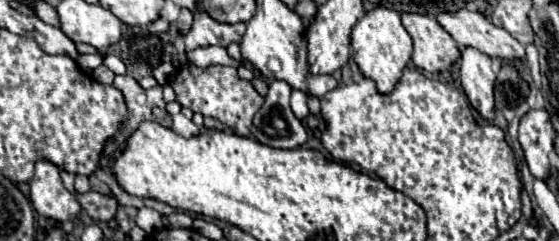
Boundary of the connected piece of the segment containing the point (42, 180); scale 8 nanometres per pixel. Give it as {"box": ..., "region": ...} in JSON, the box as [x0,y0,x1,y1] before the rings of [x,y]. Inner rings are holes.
{"box":[30,159,80,221],"region":[[[38,159],[34,167],[34,177],[30,179],[30,201],[34,209],[58,221],[76,219],[80,213],[80,203],[62,185],[58,167],[48,159]]]}

